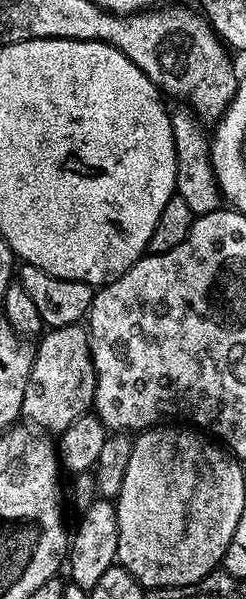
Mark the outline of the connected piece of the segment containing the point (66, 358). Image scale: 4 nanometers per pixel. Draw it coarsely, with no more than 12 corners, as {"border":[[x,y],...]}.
{"border":[[85,325],[36,342],[22,418],[57,436],[91,413]]}

